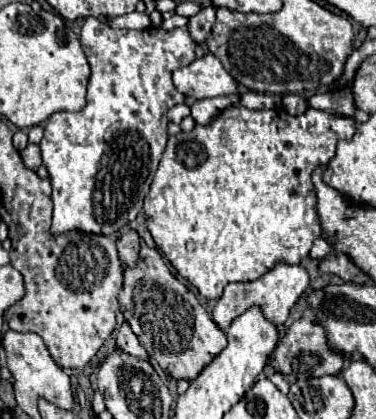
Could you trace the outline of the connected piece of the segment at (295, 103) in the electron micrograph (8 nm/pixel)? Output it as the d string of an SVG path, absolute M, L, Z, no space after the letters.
M285 94L285 96L283 96L283 108L285 108L289 114L297 116L297 114L303 114L303 112L309 108L309 102L307 102L307 98L303 98L303 96L299 96L299 94Z

